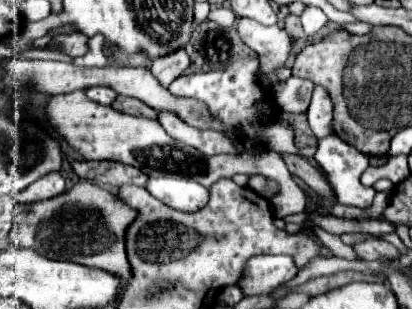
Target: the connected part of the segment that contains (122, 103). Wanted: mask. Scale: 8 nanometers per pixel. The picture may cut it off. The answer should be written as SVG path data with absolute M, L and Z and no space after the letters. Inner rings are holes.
M118 96L112 104L114 110L124 112L124 114L136 114L136 116L152 116L156 118L156 110L152 110L150 106L146 106L144 102L136 100L136 98L126 98L126 96Z

